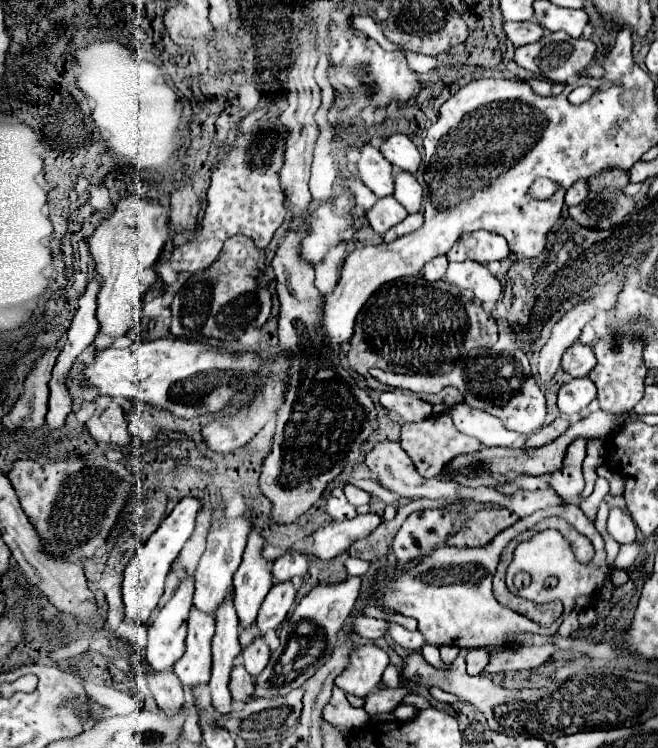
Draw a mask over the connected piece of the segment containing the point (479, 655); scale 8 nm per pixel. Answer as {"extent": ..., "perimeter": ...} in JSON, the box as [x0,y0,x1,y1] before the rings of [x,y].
{"extent":[467,650,489,674],"perimeter":[[[470,650],[467,655],[467,674],[481,674],[487,662],[489,656],[485,650]]]}

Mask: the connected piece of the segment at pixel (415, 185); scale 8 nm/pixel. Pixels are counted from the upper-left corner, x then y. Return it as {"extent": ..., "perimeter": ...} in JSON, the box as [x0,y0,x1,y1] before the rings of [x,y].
{"extent":[393,172,423,214],"perimeter":[[[407,172],[395,174],[395,194],[393,196],[397,198],[397,202],[405,206],[409,214],[417,214],[421,210],[423,188],[413,174],[407,174]]]}

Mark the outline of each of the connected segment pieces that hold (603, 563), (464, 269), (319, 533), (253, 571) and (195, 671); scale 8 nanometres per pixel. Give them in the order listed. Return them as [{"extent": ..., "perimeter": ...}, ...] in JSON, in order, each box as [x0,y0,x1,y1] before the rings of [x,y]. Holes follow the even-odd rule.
[{"extent":[507,504,607,614],"perimeter":[[[563,504],[563,506],[557,506],[557,516],[565,518],[573,528],[577,528],[577,532],[585,534],[591,544],[595,546],[595,556],[591,562],[583,564],[579,562],[571,548],[569,548],[569,542],[561,536],[559,530],[543,530],[539,534],[535,534],[529,542],[521,542],[517,548],[515,548],[515,556],[513,556],[513,562],[509,564],[507,568],[507,588],[509,592],[513,592],[515,596],[521,596],[521,598],[527,598],[527,600],[535,600],[539,604],[545,604],[545,602],[551,602],[551,600],[561,600],[563,602],[563,614],[569,614],[573,604],[575,604],[575,598],[581,596],[581,594],[593,594],[605,580],[605,574],[607,574],[607,560],[605,560],[605,548],[603,548],[603,538],[601,534],[595,530],[593,522],[585,518],[583,510],[579,506],[573,506],[573,504]],[[517,572],[529,572],[531,574],[531,584],[523,590],[517,590],[513,586],[513,576]],[[549,576],[555,576],[558,580],[558,584],[555,588],[545,588],[545,580]]]},{"extent":[445,260,501,302],"perimeter":[[[473,260],[449,262],[445,278],[457,286],[473,290],[475,298],[481,302],[497,302],[501,294],[501,282],[487,270],[487,266]]]},{"extent":[299,512,381,562],"perimeter":[[[371,512],[365,516],[359,514],[357,518],[345,522],[329,522],[315,530],[311,534],[313,538],[311,546],[299,548],[299,552],[303,552],[305,556],[315,556],[323,562],[333,560],[335,556],[347,552],[353,542],[367,538],[379,526],[379,522],[381,522],[379,516]]]},{"extent":[233,528,273,628],"perimeter":[[[259,528],[249,532],[249,540],[242,555],[241,566],[233,576],[235,586],[235,610],[239,616],[239,626],[249,628],[257,620],[259,606],[263,604],[267,592],[273,586],[271,570],[267,568],[265,558],[261,556],[263,538]]]},{"extent":[173,608,215,688],"perimeter":[[[193,608],[187,626],[187,650],[185,656],[173,666],[173,672],[179,676],[183,688],[193,688],[207,684],[211,678],[211,640],[215,634],[215,618]]]}]

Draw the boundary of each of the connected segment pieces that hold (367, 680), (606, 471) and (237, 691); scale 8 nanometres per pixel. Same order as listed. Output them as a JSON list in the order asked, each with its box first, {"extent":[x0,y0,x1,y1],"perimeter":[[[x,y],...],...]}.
[{"extent":[335,644,389,696],"perimeter":[[[361,644],[349,654],[349,664],[337,676],[335,684],[353,696],[367,696],[379,684],[381,676],[389,664],[389,656],[385,650],[375,644]]]},{"extent":[597,466,623,496],"perimeter":[[[599,466],[597,468],[597,476],[605,478],[609,482],[609,494],[611,496],[621,496],[623,494],[623,478],[619,472],[615,472],[609,466]]]},{"extent":[229,664,253,702],"perimeter":[[[237,664],[231,670],[229,690],[231,690],[233,700],[241,700],[241,702],[247,702],[249,696],[253,694],[253,676],[249,676],[241,664]]]}]

